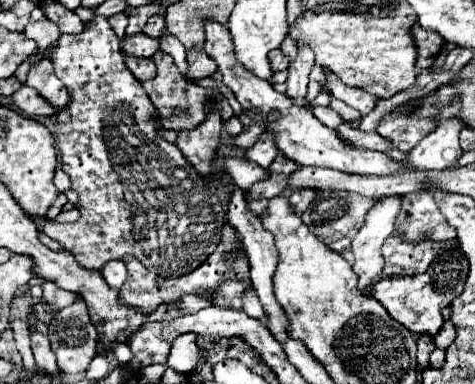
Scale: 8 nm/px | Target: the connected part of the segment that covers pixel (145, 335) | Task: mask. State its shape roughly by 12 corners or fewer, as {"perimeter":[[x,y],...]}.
{"perimeter":[[150,321],[128,341],[132,363],[164,363],[170,345],[160,337],[164,321]]}

